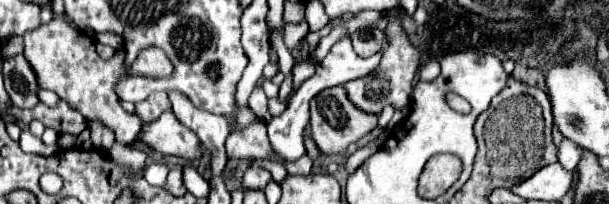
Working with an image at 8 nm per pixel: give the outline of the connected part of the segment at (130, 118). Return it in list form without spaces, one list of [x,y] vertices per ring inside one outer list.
[[[54,17],[50,23],[28,31],[24,35],[24,57],[30,61],[30,67],[36,73],[40,89],[54,91],[58,97],[74,105],[74,109],[78,109],[86,119],[98,119],[106,127],[114,129],[116,141],[122,145],[130,145],[142,127],[138,117],[126,113],[118,105],[118,97],[114,93],[116,79],[122,73],[154,75],[154,77],[164,77],[172,73],[172,65],[160,49],[142,51],[130,69],[120,67],[124,59],[120,51],[110,61],[102,61],[96,53],[96,41],[88,33],[72,27],[64,17]]]

